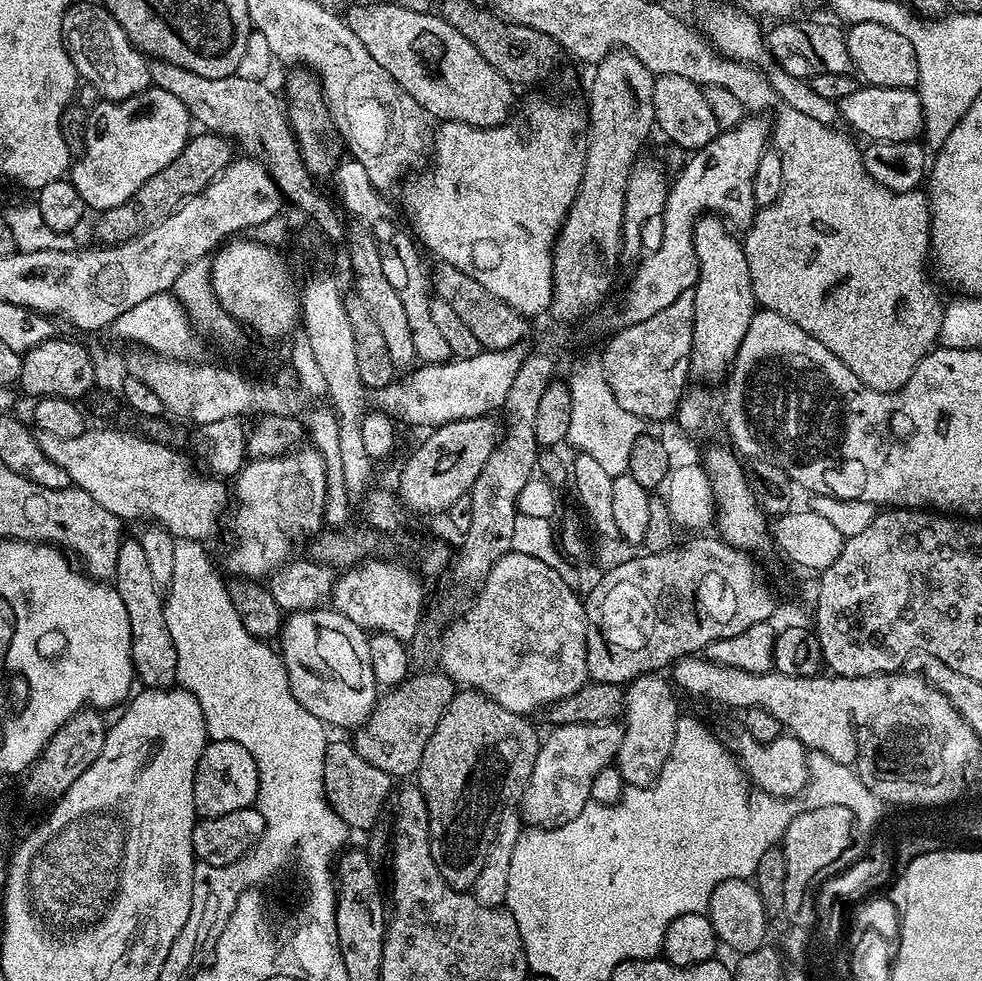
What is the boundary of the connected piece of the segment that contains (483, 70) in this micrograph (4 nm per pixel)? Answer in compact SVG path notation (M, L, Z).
M380 2L350 9L346 21L375 61L410 94L414 105L424 107L439 121L460 120L475 128L497 128L509 123L512 81L496 72L443 15L402 10L402 6Z

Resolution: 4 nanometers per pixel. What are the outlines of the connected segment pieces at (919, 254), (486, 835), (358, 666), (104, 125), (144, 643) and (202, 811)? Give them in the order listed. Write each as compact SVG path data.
M787 106L781 107L781 112L776 116L776 124L770 128L770 144L780 158L780 194L775 200L763 205L757 211L756 217L746 229L746 235L742 243L746 262L750 266L750 282L756 295L757 305L769 312L777 312L782 318L794 322L806 334L818 338L830 354L834 354L859 378L867 388L873 388L879 392L897 392L914 374L918 362L927 352L937 347L940 338L940 327L944 317L945 305L936 301L932 293L932 284L928 281L928 272L924 269L924 263L930 260L930 233L932 230L932 213L928 210L928 198L923 191L891 192L886 186L878 186L870 174L866 174L864 166L864 153L851 140L851 135L843 136L835 132L832 126L818 122L807 114Z
M460 690L449 702L434 734L430 734L426 750L422 750L420 767L414 776L420 779L418 787L424 794L424 805L428 811L428 841L434 866L438 866L438 874L442 874L451 888L471 889L496 837L504 796L515 797L523 793L534 770L534 758L538 758L542 736L536 733L535 726L528 720L531 719L527 715L506 710L485 692Z
M328 606L293 611L283 621L278 637L278 651L284 661L284 669L288 671L288 685L294 698L298 698L298 702L302 702L310 714L324 721L325 725L337 724L349 730L355 730L363 724L378 699L377 693L368 692L374 688L376 679L370 666L368 636L363 628L354 626L350 618Z
M150 86L125 100L104 100L88 112L84 151L75 157L70 179L89 209L122 206L162 166L170 166L190 139L190 113L174 94Z
M128 538L121 543L116 555L114 587L122 606L126 606L126 618L130 618L130 638L132 639L132 670L137 681L145 689L171 688L177 683L176 663L178 654L174 650L174 638L170 638L170 626L166 626L164 613L165 597L162 589L154 582L139 539Z
M212 740L205 744L204 752L194 774L194 802L201 817L225 816L241 812L257 803L260 795L260 775L254 758L233 740Z

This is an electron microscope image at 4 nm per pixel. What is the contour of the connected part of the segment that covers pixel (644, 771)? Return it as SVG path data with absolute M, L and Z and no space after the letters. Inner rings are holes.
M645 674L627 685L624 694L622 727L624 737L614 764L620 769L625 785L646 788L654 784L662 766L672 756L676 723L681 718L682 709L676 705L673 685L664 681L660 674Z

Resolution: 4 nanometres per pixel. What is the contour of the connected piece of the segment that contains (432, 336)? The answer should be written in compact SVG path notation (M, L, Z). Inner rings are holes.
M396 228L388 240L379 242L379 244L384 248L384 252L379 252L379 257L382 258L382 270L385 271L390 286L394 286L399 291L399 298L402 306L405 307L406 320L409 323L410 336L413 339L417 359L421 363L427 364L447 363L452 356L450 346L432 318L430 278L427 271L424 272L420 262L415 239L402 231L402 228Z

